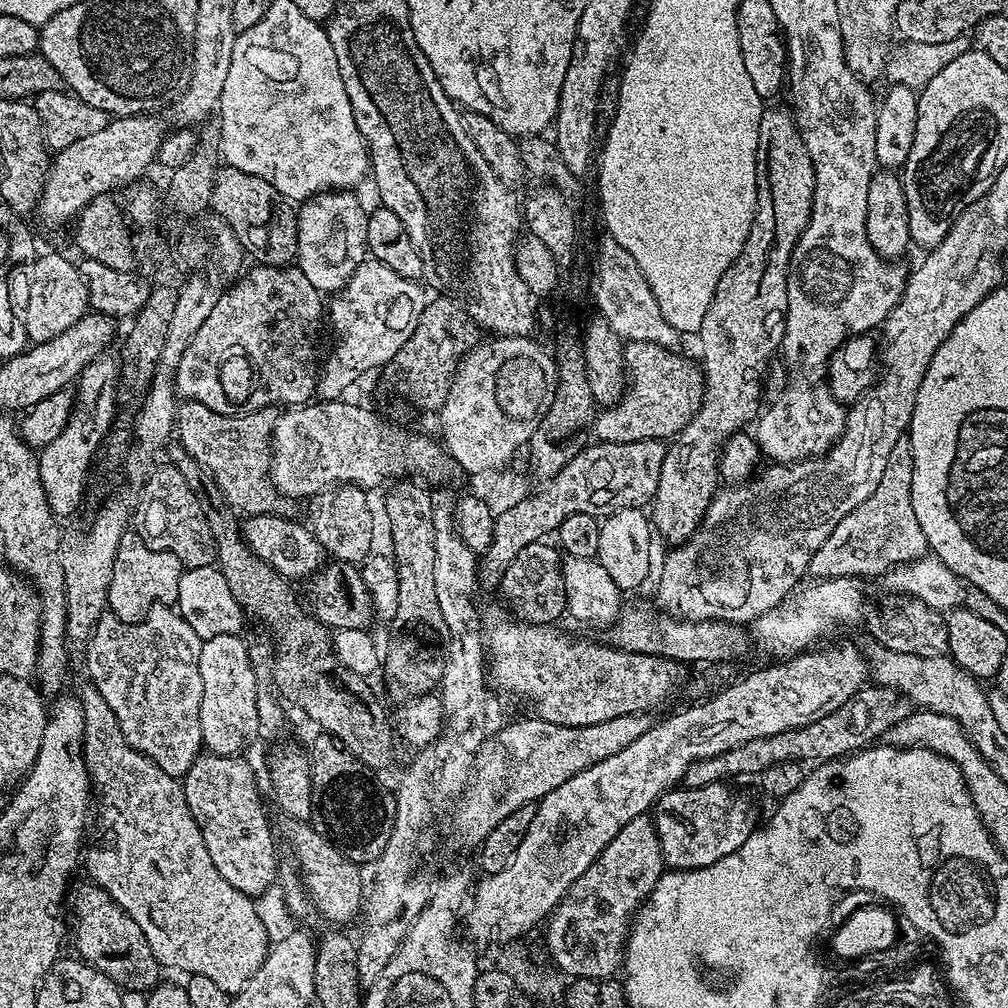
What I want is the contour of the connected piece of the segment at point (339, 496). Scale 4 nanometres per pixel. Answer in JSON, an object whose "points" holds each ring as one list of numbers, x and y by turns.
{"points":[[342,484,309,499,306,526,331,557,333,555,344,562,360,564,371,555,374,516,366,496,368,496,367,491,359,485]]}

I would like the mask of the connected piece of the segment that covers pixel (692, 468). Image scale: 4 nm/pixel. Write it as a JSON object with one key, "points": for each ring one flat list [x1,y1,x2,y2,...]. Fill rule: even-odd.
{"points":[[768,106,762,114,756,155,756,213,748,226,746,246,742,246,738,258,722,274,714,290,714,298,710,298,710,310,706,310,706,318,702,318,698,333,699,359,704,373,704,402,697,410,696,417,667,445,657,492,650,503,650,520,655,531,659,535,661,532,672,546,683,544,696,533,710,502,716,497,722,480,720,455,724,441,757,419,762,408,765,372,784,339,784,319,788,313,788,267,794,246,800,241,812,213,816,185,814,166,796,128,796,117,787,107,784,108]]}

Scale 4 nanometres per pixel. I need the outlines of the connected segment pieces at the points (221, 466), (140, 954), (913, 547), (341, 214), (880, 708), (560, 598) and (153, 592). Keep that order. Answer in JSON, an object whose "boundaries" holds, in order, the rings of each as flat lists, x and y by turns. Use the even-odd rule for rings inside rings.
{"boundaries":[[[184,400,175,409,174,432,189,457,196,459,212,475,220,492,245,517,272,514,282,503,282,497,270,479,270,445,277,413,271,407,259,412,227,416,210,410,197,400]],[[83,882,84,884,75,885,74,891,70,896,70,904,72,900,72,926,70,922,70,938,72,934,72,940,76,943,76,952,75,955,79,957,79,959,83,960,86,964,91,964,93,968,98,969,102,974,106,974,106,978,110,978,120,987,121,990,129,990,132,989,136,992,147,993,149,990,156,987,157,984,161,983,162,980,162,969,160,967,160,963,156,961,154,958,154,954,150,950,150,944,146,942,146,936,142,934,142,930,138,930,138,922,134,922,134,918,130,918,127,914,123,912,115,902,110,898,110,894,106,894,106,890,102,890,98,887,97,884,93,884,91,882]],[[902,438,894,442,890,458,886,458,886,470,882,470,882,478,874,494,834,526,834,534,830,534,830,538,826,538,810,558,807,575,817,581,833,580,839,576,865,578,879,572,887,573,900,564,909,564,929,555,926,534,922,534,918,514,914,514,913,474,912,444,907,438]],[[325,190,311,200,305,200,296,212,297,252,295,263,306,274,310,286,321,294,341,292,348,279,369,255,366,226,368,212,360,205,352,190]],[[867,684,835,711,823,713,819,718,800,728,783,731,782,734,770,735,766,738,754,738,753,741,744,742,742,746,726,752,724,755,726,770,734,776,738,774,758,776,774,762,786,760,827,762,839,759,881,739,887,735,890,726,897,725,903,718,908,717,911,711,911,701,893,688]],[[539,542,519,550,502,574,498,587,498,594,508,603,508,608,512,611,509,613,526,624,555,625,556,619,560,615,562,617,565,615,568,606,561,553,546,543]],[[126,530,118,542,118,554,114,554,114,570,110,574,108,608,111,615,127,624,137,624,155,604,176,604,178,582,182,565,172,552,154,550,134,530]]]}

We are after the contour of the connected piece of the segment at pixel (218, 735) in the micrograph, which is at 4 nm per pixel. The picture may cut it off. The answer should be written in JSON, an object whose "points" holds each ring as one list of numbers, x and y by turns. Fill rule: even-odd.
{"points":[[227,632,211,636,200,646,200,673,202,674,202,706,200,725,202,726,203,747,214,756,235,756,243,753,244,747,260,732,258,722,258,702,256,701,256,669,250,662,249,645,240,641,239,635]]}

